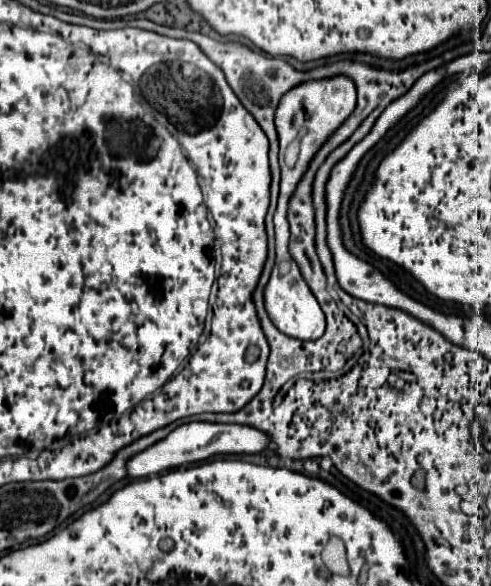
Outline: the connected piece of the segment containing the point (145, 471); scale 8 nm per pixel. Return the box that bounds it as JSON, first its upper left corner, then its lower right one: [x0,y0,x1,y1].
[125,421,271,477]

